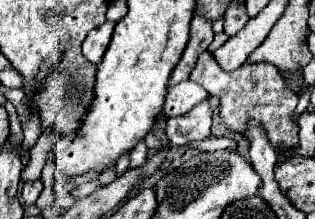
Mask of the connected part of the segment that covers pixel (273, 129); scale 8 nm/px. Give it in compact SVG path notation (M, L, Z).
M205 51L197 57L197 63L195 63L189 79L203 85L209 91L209 95L219 97L221 119L233 131L243 135L243 129L247 127L247 119L257 119L267 129L267 137L269 137L271 145L275 145L275 147L277 147L277 143L283 145L279 151L297 145L299 127L297 127L297 123L291 121L293 109L297 107L297 95L285 85L283 77L281 77L279 69L275 69L275 65L271 65L271 63L245 63L243 67L227 73L217 65L215 57L209 51Z

